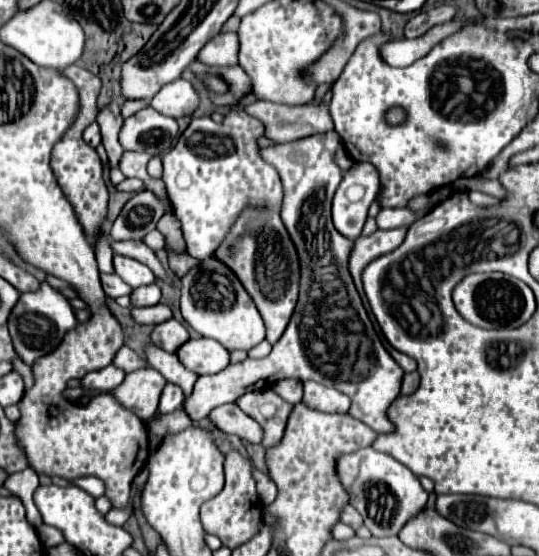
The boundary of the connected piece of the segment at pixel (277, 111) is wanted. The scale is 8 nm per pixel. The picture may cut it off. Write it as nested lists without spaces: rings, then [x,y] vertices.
[[[322,98],[318,104],[304,106],[286,106],[256,100],[244,110],[250,116],[262,120],[266,124],[266,136],[278,144],[334,130],[326,98]]]

